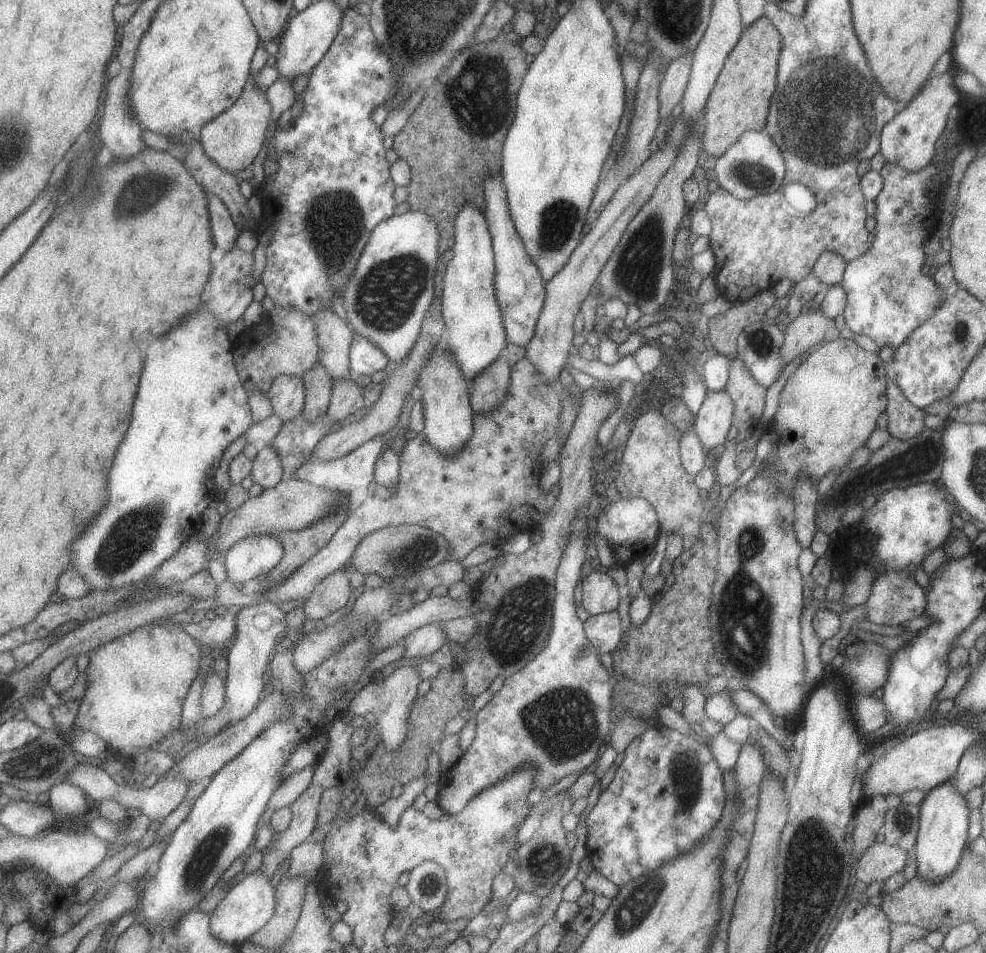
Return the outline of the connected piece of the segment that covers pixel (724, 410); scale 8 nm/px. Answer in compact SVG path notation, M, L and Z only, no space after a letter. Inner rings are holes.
M726 389L708 391L700 411L695 416L694 431L706 450L724 445L726 436L733 427L734 402Z

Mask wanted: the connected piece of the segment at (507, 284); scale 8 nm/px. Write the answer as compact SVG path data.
M501 172L488 176L488 194L486 194L486 206L484 207L487 222L492 222L492 234L496 234L496 262L500 262L500 266L495 266L496 298L503 312L508 342L527 348L534 337L537 321L545 304L546 284L540 270L532 262L532 258L528 257L524 242L512 221L501 177Z

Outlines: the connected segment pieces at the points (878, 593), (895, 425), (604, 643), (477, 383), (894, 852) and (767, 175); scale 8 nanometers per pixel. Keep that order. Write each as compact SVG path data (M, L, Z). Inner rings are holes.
M886 570L875 578L870 597L866 600L867 621L879 625L904 625L908 620L922 617L928 604L925 592L914 575L900 570Z
M887 378L886 388L888 405L885 412L888 414L889 434L897 440L909 440L918 436L927 428L924 424L927 414L922 409L911 405L896 382L892 382L890 378Z
M617 610L604 614L591 615L584 622L585 634L599 655L613 653L623 637L621 618Z
M504 358L492 362L480 376L472 380L472 407L475 414L496 410L508 396L510 364Z
M873 843L860 856L854 869L854 880L872 884L877 880L886 881L904 870L910 860L910 852L890 844Z
M747 131L740 134L740 138L724 152L724 155L717 158L716 180L721 188L728 190L730 194L739 200L754 199L759 195L772 194L781 189L782 182L786 179L786 164L778 145L764 131Z

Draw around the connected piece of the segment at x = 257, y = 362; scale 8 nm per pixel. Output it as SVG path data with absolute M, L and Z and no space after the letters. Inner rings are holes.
M277 306L272 312L266 311L263 322L254 328L246 328L235 342L236 362L241 378L249 394L270 393L276 378L281 375L300 376L314 370L321 363L320 332L315 318L296 310Z

